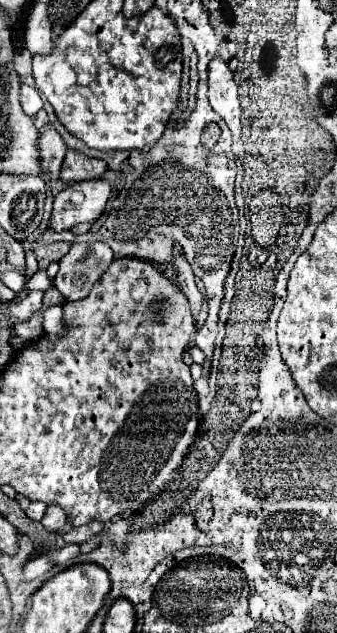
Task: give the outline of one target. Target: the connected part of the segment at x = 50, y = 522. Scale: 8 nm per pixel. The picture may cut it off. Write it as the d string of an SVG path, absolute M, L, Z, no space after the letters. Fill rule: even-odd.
M47 507L47 513L45 513L45 517L41 519L43 527L45 527L47 531L53 531L53 533L61 531L63 525L65 525L65 521L67 521L65 513L63 513L61 509L57 509L57 507Z

